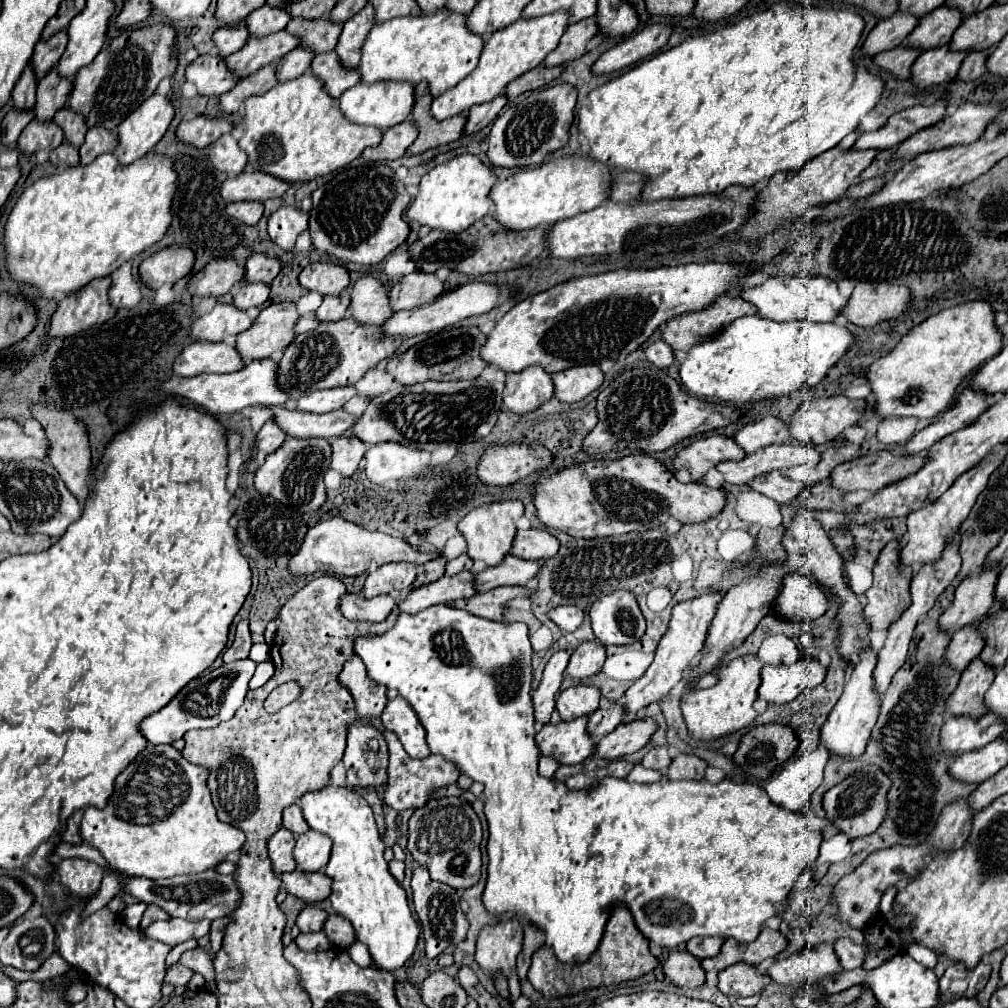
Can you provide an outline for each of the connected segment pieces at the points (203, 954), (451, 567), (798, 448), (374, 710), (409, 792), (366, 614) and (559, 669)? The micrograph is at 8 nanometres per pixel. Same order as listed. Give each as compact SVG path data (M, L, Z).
M198 947L198 949L192 949L192 951L182 953L180 963L182 963L184 967L188 967L188 969L192 969L192 971L198 971L200 975L204 975L206 989L216 994L217 987L214 967L212 967L212 955L210 955L206 949Z
M464 553L464 555L460 555L460 557L446 563L446 575L456 575L456 573L460 573L464 569L472 569L472 563L474 561L470 561L470 557Z
M770 445L766 449L760 449L754 455L746 455L742 461L724 461L716 469L724 475L726 483L732 485L746 485L758 475L770 473L770 471L786 471L794 465L812 463L816 465L820 461L820 453L810 449L808 445Z
M354 655L342 669L340 673L340 681L342 685L346 685L350 689L350 693L354 693L354 701L356 701L356 711L360 717L380 717L382 709L388 703L386 697L386 687L378 685L374 679L368 677L366 665L364 661Z
M386 731L384 737L386 737L386 743L388 743L388 751L390 751L388 785L386 785L386 793L384 793L384 803L390 805L392 809L404 811L404 809L408 809L408 807L412 807L412 809L422 807L422 805L428 801L428 793L430 793L430 791L458 781L458 775L460 775L460 773L458 773L456 765L450 763L450 761L446 761L444 757L428 755L428 757L424 757L424 759L410 759L410 757L406 755L406 751L402 749L402 743L394 737L394 733Z
M348 595L342 597L342 613L350 621L370 621L370 623L382 623L390 615L394 607L394 599L390 595L378 595L372 599L364 599L360 595Z
M562 649L562 651L556 651L550 657L550 661L546 663L544 675L542 675L542 683L532 693L532 699L534 699L534 715L536 715L536 721L538 723L546 723L550 719L550 713L554 711L556 695L558 695L560 683L564 679L562 673L564 673L564 669L568 665L570 653L572 653L570 649Z

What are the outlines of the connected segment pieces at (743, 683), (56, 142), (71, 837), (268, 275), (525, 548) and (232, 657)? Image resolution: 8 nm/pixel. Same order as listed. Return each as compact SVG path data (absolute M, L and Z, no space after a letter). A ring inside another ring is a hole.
M756 655L738 657L726 667L718 669L718 677L720 677L718 685L684 695L680 707L682 707L684 723L688 727L690 737L696 741L714 741L748 727L758 717L754 709L754 701L760 685L760 669L762 669L762 663L758 661Z
M32 119L26 129L18 137L18 151L22 155L36 155L42 149L56 149L64 141L62 129L58 125L50 123L40 123L38 119Z
M70 817L66 823L66 831L64 831L64 841L68 843L82 843L82 835L80 835L80 825L76 823L76 817Z
M254 253L246 261L246 275L244 281L252 283L272 283L272 279L278 275L280 263L274 257L268 257L264 253Z
M522 529L516 533L514 549L510 551L516 557L524 559L550 559L558 553L560 543L554 535L544 529Z
M242 619L236 627L236 641L226 649L226 653L222 655L224 663L230 663L230 661L236 661L236 659L244 659L248 657L248 651L250 651L250 629L248 629L248 619Z

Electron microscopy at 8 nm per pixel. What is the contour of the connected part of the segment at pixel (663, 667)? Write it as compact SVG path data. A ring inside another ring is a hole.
M704 593L704 595L700 595L700 597L692 599L692 601L680 602L678 605L674 605L672 619L670 619L668 629L666 629L666 633L662 635L662 639L660 639L660 643L656 647L656 655L654 655L652 665L624 693L624 711L626 711L626 719L624 721L634 719L640 709L648 707L650 703L660 701L662 697L666 697L678 685L678 681L682 679L682 671L686 667L690 667L694 657L704 647L706 629L708 629L712 617L714 617L714 609L716 609L720 599L722 599L722 593Z

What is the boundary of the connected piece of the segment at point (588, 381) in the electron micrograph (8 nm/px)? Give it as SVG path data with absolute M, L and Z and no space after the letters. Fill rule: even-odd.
M580 365L554 373L552 381L554 381L554 395L562 403L580 403L602 385L604 373L598 365Z

